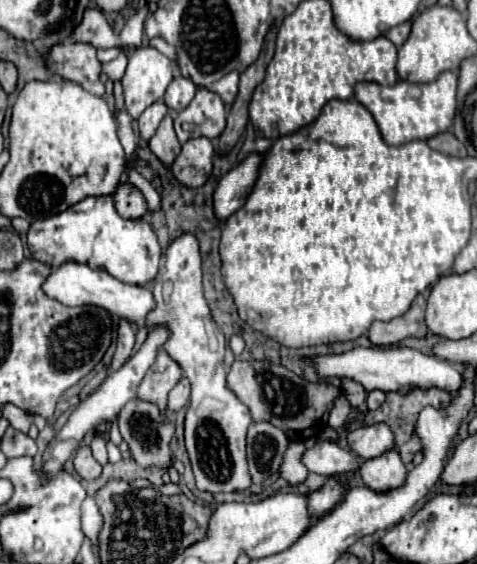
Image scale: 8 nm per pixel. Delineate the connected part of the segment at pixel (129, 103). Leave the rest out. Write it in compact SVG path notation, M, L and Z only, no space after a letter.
M140 46L132 52L128 58L128 68L126 74L122 76L122 88L124 88L124 100L126 100L126 110L130 112L132 118L138 118L154 100L160 100L172 82L172 62L166 58L162 52L158 52L152 46Z

